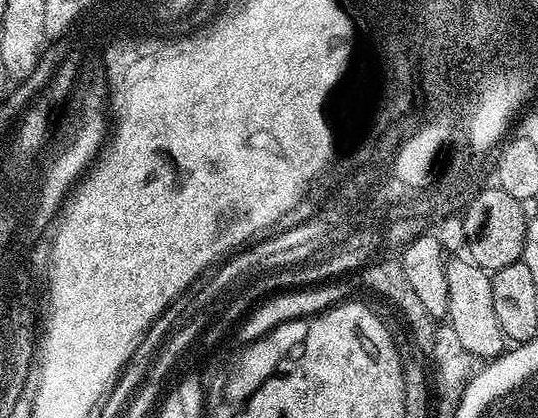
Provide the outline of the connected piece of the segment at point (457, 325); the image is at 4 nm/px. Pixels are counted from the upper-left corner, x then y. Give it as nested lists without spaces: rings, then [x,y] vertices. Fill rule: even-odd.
[[[455,256],[447,262],[449,304],[446,321],[456,329],[461,344],[473,352],[476,359],[492,360],[505,350],[505,339],[501,324],[497,324],[497,308],[493,308],[491,274],[472,262],[470,257]]]

